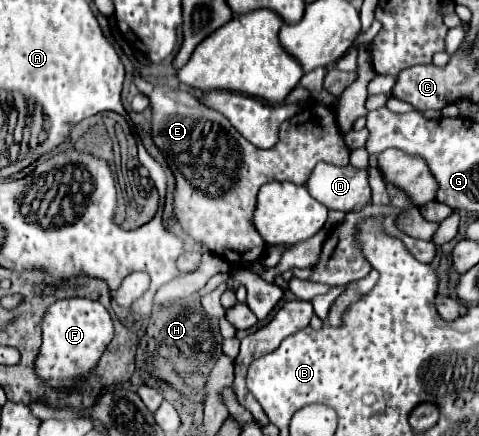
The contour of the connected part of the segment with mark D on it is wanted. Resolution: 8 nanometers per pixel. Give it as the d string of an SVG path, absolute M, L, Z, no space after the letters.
M316 164L312 176L306 182L312 198L322 202L328 210L350 212L356 204L370 202L370 184L366 170L354 166Z

